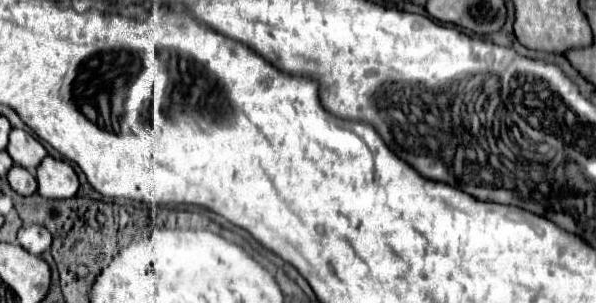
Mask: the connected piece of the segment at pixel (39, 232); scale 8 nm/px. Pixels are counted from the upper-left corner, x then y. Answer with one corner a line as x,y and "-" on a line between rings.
43,225
21,227
17,233
17,243
33,255
41,255
51,245
51,233

